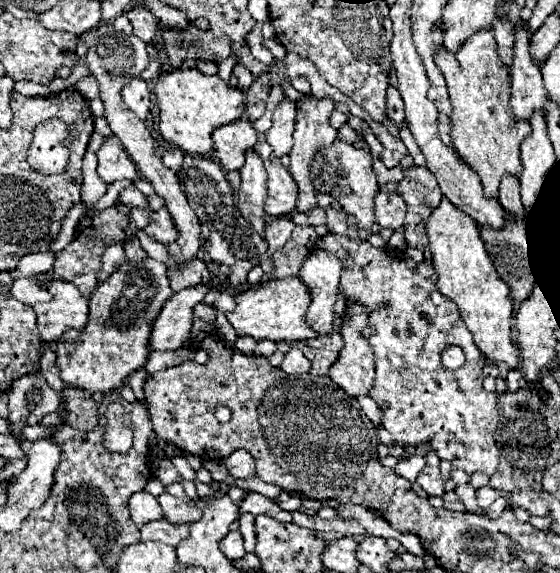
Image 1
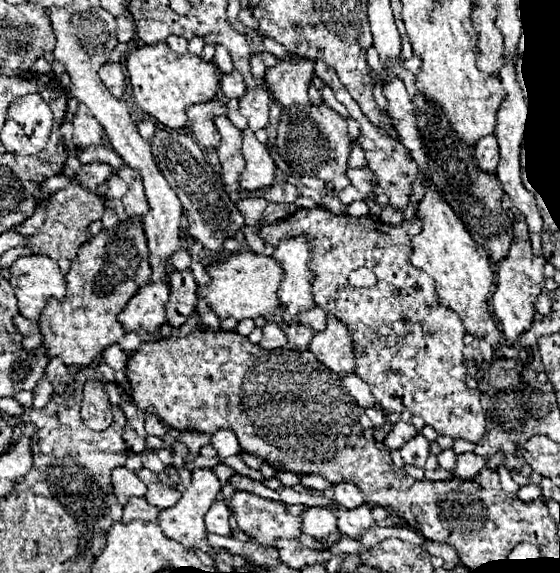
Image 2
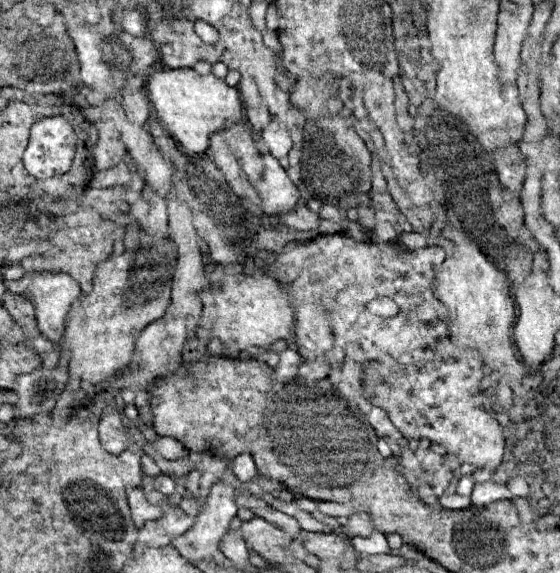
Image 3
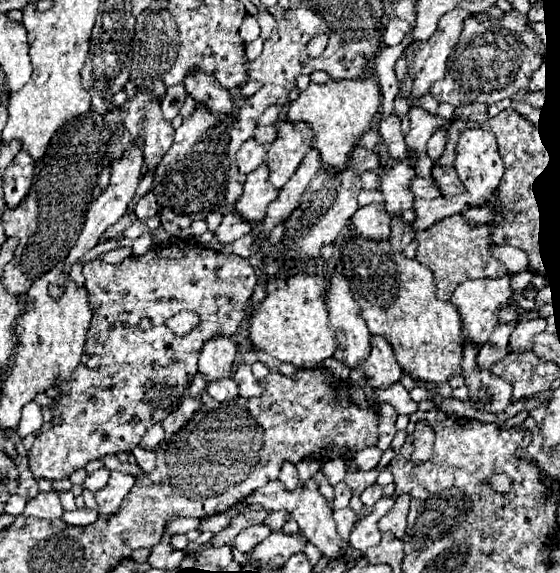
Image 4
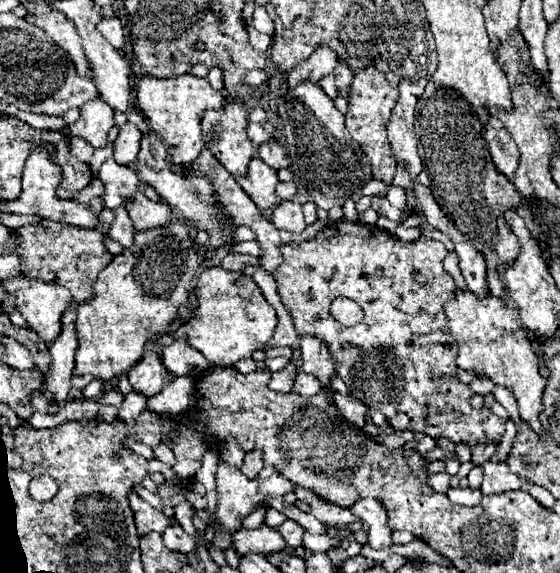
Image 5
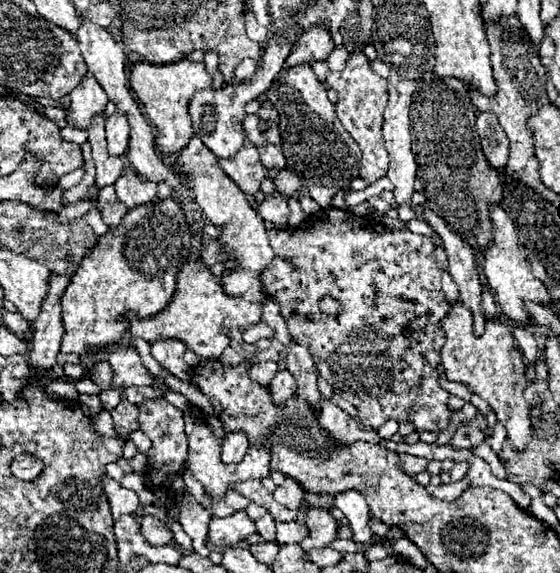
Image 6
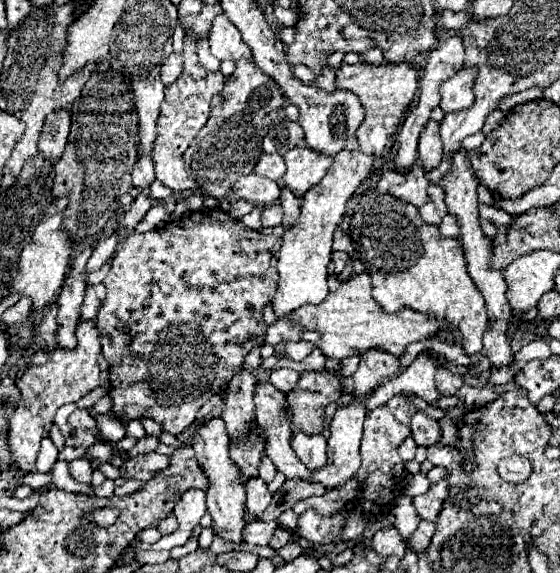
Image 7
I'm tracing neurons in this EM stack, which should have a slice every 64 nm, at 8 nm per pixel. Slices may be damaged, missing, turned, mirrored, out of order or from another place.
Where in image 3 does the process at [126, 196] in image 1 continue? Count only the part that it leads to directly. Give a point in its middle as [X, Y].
[106, 200]

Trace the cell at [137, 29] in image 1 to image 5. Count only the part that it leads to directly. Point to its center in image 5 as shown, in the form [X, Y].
[112, 30]

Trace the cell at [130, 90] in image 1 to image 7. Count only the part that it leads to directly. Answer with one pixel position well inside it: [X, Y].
[429, 149]

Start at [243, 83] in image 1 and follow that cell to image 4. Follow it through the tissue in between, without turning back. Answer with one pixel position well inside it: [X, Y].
[271, 115]

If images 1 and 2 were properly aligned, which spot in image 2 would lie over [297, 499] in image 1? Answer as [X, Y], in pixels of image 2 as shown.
[280, 473]

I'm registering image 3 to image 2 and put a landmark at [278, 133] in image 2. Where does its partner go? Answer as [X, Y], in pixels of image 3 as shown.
[301, 160]

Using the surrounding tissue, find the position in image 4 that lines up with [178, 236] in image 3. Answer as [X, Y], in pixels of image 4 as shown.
[350, 247]

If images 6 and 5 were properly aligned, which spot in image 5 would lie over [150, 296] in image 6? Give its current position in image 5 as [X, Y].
[164, 310]

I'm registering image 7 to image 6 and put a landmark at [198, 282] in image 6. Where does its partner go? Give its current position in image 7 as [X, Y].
[347, 286]

